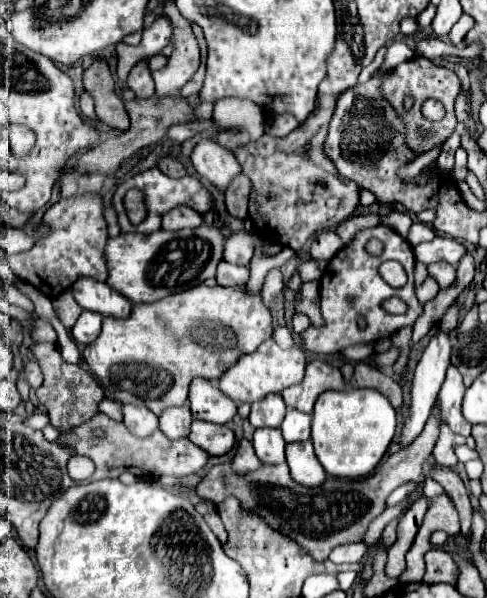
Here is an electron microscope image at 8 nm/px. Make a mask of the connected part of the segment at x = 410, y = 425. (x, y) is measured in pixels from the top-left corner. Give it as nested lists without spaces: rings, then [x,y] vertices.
[[[437,332],[429,346],[425,348],[417,368],[415,368],[415,376],[413,376],[413,384],[411,384],[411,408],[409,408],[409,416],[403,424],[403,432],[401,432],[401,438],[399,438],[399,446],[401,448],[407,448],[421,432],[423,432],[423,426],[433,410],[433,404],[437,400],[437,392],[441,390],[441,384],[445,382],[445,372],[449,368],[449,358],[451,358],[451,342],[449,342],[449,336],[443,334],[443,332]]]

